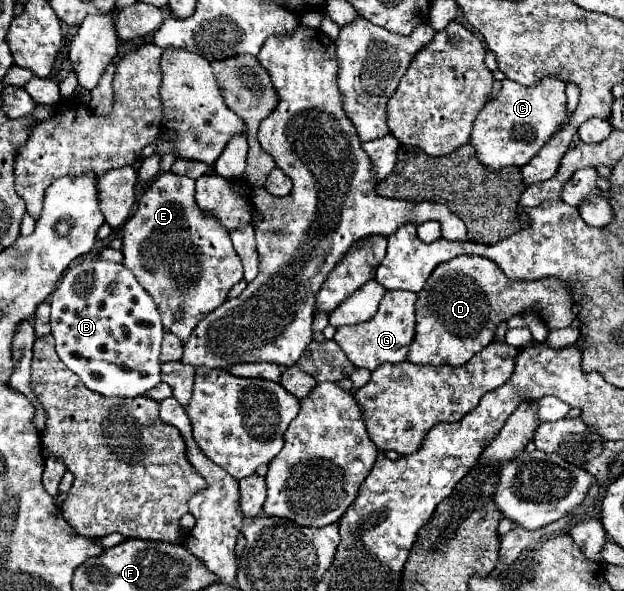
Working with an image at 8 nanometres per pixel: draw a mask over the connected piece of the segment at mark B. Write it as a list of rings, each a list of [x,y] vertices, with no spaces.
[[[84,259],[78,265],[72,265],[54,293],[50,295],[50,325],[56,339],[56,353],[62,363],[74,371],[82,383],[106,397],[140,397],[146,395],[152,387],[160,383],[160,345],[164,327],[160,323],[160,313],[146,293],[146,289],[136,281],[134,273],[122,263],[102,261],[102,259]]]

